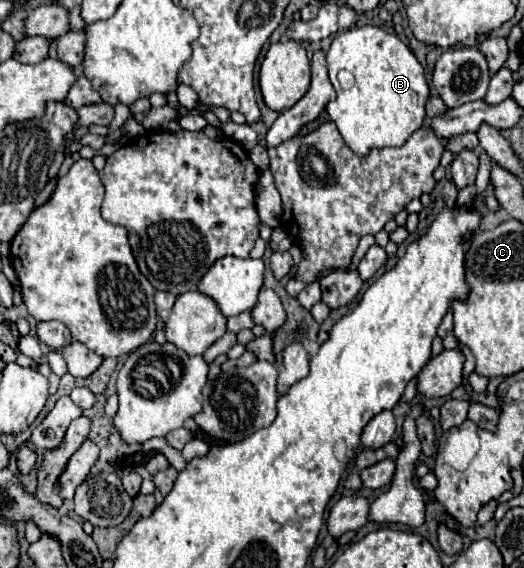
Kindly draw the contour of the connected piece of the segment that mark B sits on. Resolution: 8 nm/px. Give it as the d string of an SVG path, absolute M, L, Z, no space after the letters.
M378 26L348 28L332 40L330 50L326 52L326 62L328 62L330 82L334 84L334 90L338 94L338 98L330 102L326 110L330 118L336 122L344 142L354 154L368 156L372 148L402 146L412 136L412 132L424 124L424 118L426 118L424 108L426 108L426 102L430 100L430 86L424 76L422 64L416 60L410 48L396 34L388 34Z

